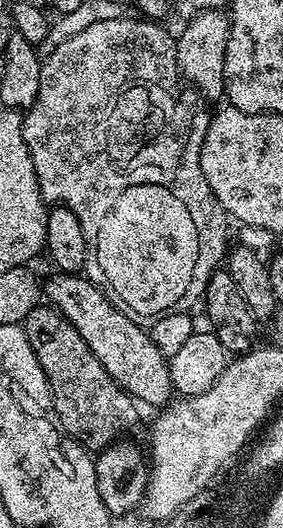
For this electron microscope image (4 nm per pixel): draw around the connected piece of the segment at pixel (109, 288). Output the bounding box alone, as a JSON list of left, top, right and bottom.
[23,16,229,323]

